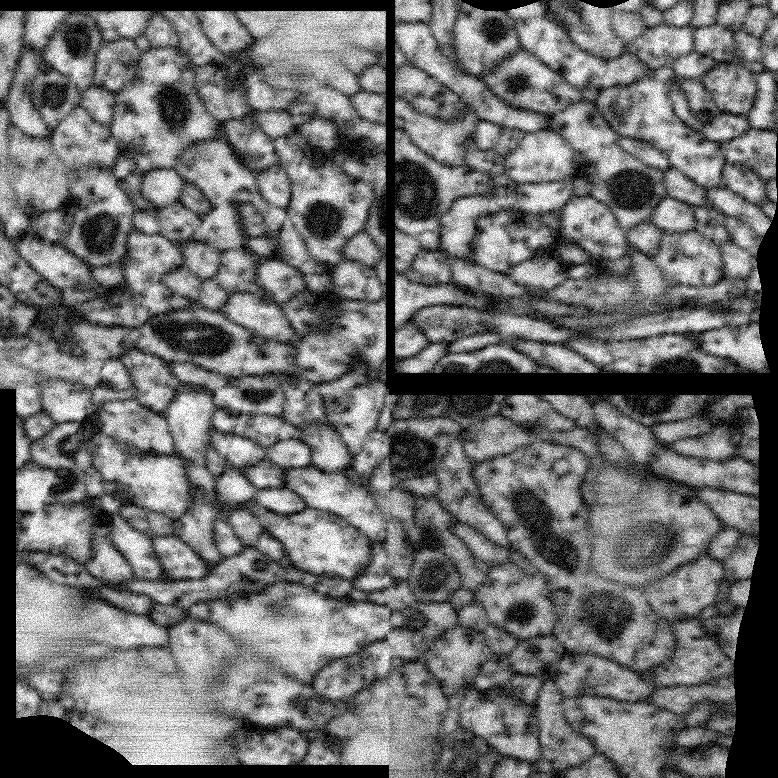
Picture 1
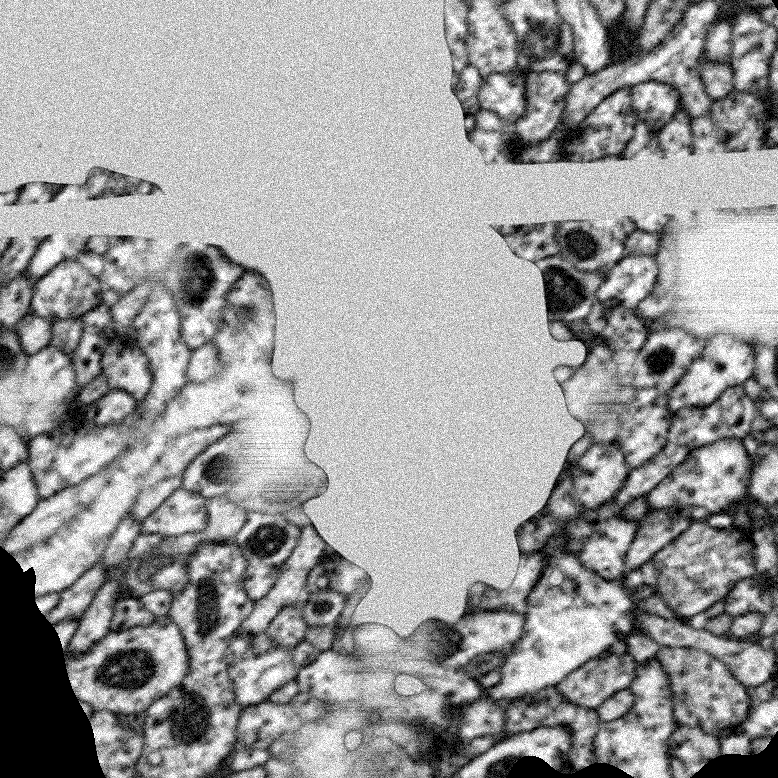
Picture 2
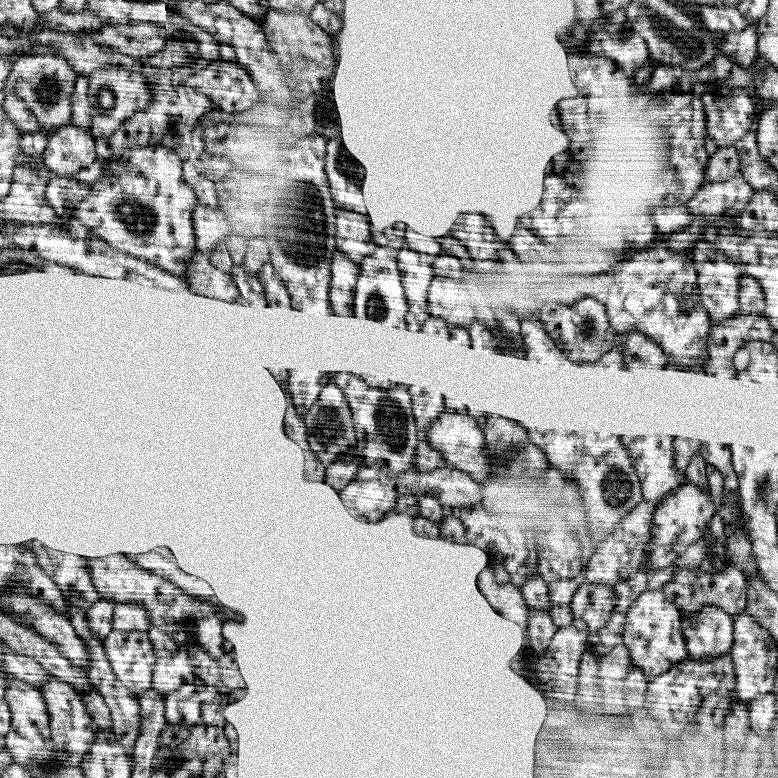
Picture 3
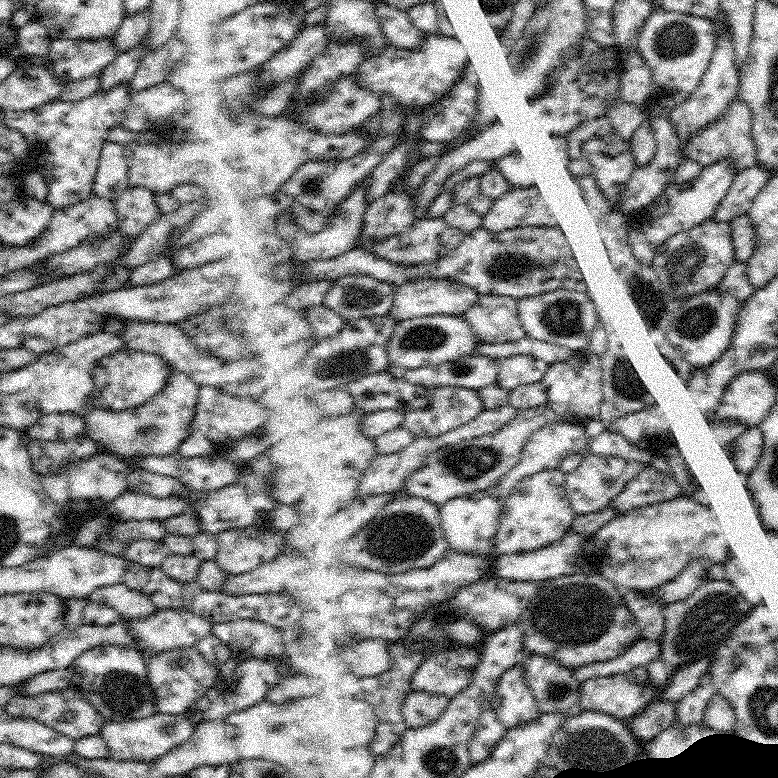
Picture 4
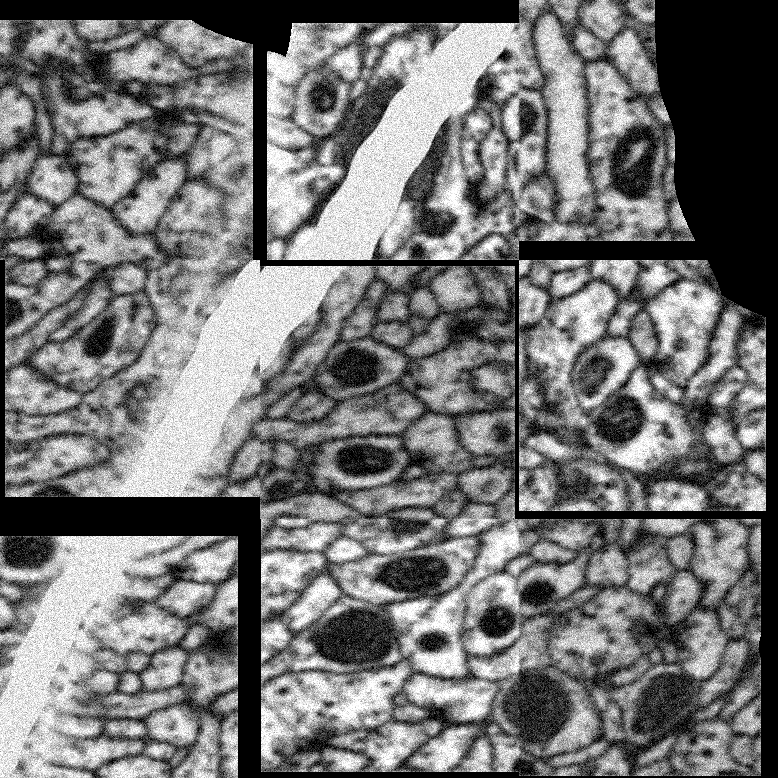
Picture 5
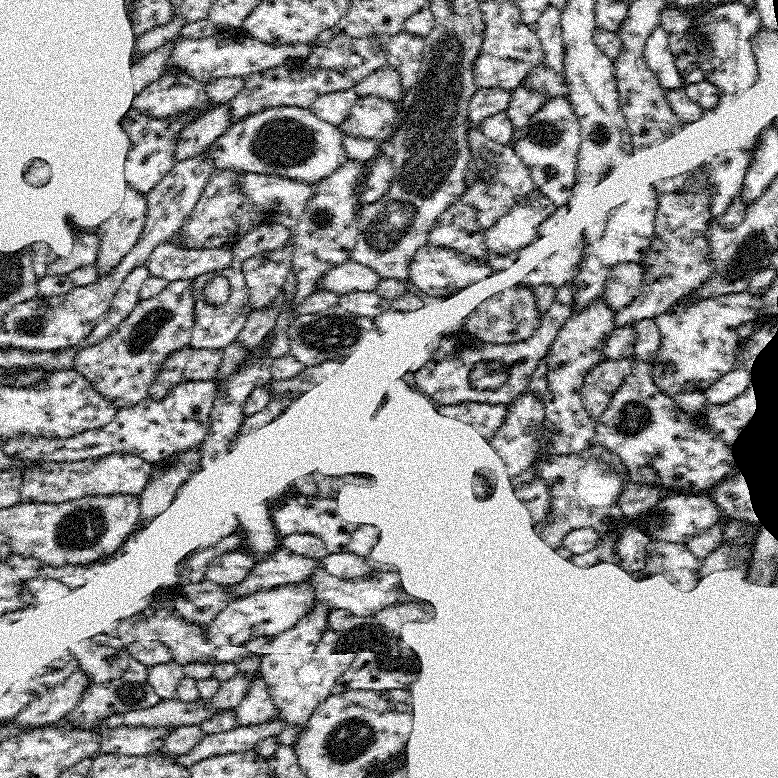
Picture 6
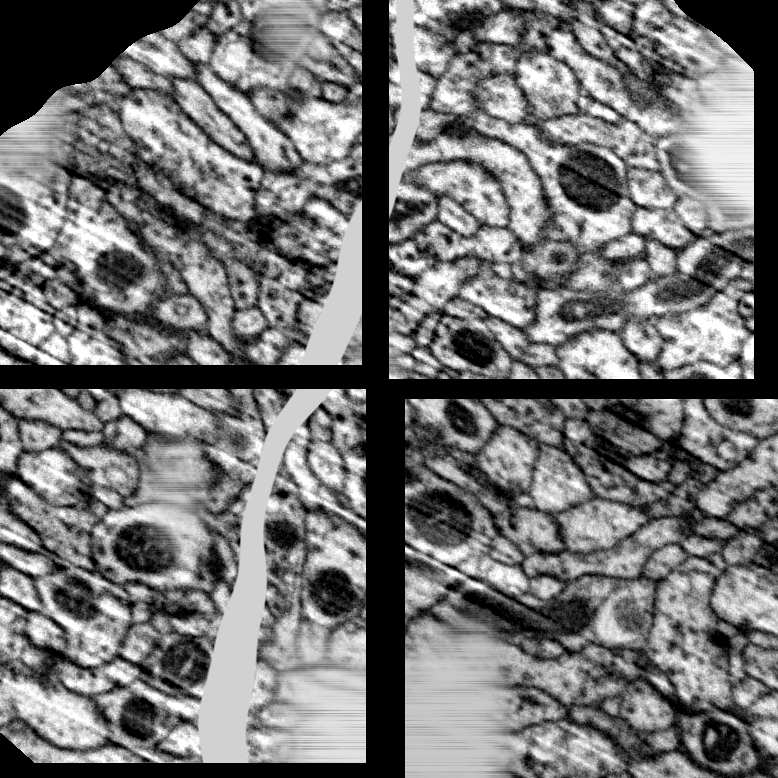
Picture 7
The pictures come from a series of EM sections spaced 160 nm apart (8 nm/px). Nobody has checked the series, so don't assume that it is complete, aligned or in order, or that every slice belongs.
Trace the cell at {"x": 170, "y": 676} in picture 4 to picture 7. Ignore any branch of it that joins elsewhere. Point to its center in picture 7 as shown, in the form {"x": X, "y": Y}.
{"x": 51, "y": 475}

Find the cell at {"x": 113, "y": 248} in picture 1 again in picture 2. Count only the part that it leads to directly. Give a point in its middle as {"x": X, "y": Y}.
{"x": 504, "y": 93}

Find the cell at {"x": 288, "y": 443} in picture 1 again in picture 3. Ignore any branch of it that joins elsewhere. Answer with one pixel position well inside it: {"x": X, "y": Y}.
{"x": 427, "y": 396}

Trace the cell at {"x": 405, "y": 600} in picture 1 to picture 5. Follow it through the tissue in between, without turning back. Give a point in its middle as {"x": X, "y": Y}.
{"x": 165, "y": 673}

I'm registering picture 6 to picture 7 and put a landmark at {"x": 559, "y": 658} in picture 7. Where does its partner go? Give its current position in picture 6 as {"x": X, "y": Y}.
{"x": 583, "y": 547}

